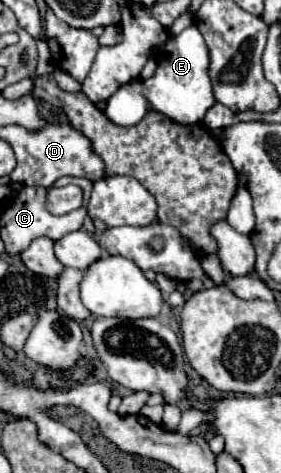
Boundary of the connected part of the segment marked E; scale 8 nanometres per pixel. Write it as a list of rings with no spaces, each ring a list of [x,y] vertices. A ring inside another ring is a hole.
[[[196,25],[186,27],[180,35],[170,37],[160,53],[158,53],[158,67],[150,79],[136,81],[122,85],[110,99],[104,109],[108,119],[116,125],[136,125],[140,123],[146,113],[158,111],[170,117],[176,123],[192,125],[200,123],[206,111],[216,103],[212,95],[212,85],[208,77],[208,49]]]

